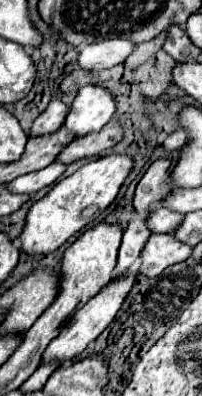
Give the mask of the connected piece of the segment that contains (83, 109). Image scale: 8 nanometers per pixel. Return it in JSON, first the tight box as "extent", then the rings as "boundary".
{"extent":[64,85,116,137],"boundary":[[[88,85],[78,91],[66,115],[64,127],[74,137],[82,137],[82,135],[100,131],[110,121],[114,111],[116,107],[114,107],[114,99],[110,91],[96,85]]]}

